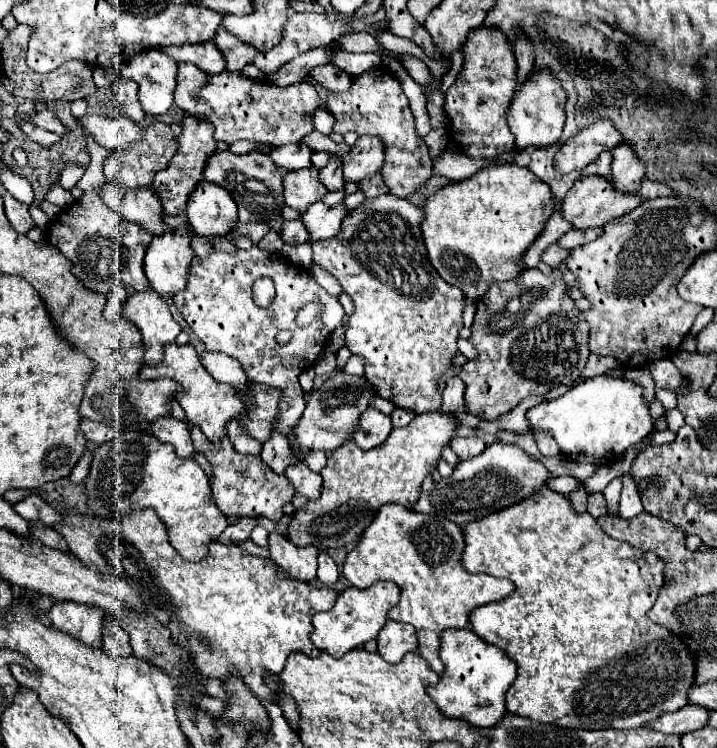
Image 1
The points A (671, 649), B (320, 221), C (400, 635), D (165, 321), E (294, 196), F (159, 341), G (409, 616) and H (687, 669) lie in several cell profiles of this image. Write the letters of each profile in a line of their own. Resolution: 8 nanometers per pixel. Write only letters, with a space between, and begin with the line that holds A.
A H
B
C
D F
E
G

